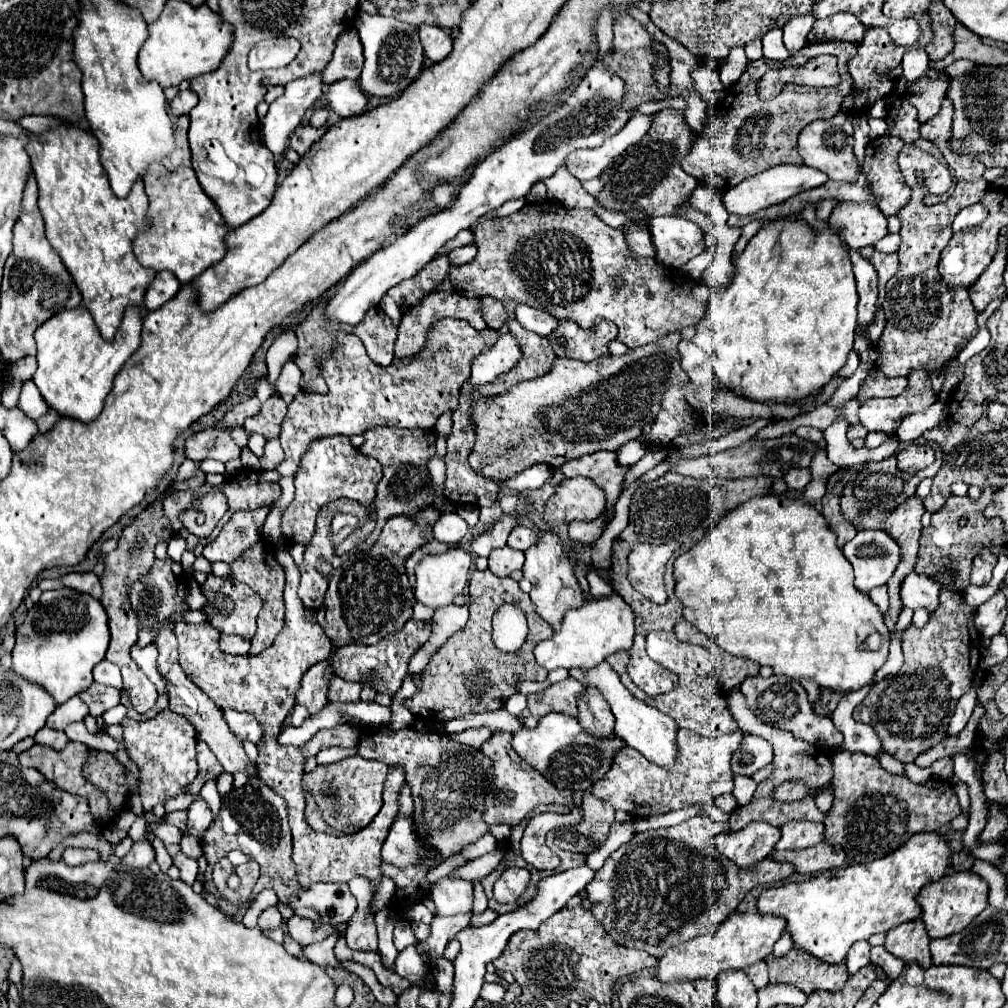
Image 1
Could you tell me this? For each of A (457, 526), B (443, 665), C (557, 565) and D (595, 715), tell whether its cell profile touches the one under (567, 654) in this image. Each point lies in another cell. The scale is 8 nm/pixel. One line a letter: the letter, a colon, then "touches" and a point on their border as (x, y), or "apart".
A: apart
B: touches (534, 655)
C: touches (566, 611)
D: apart

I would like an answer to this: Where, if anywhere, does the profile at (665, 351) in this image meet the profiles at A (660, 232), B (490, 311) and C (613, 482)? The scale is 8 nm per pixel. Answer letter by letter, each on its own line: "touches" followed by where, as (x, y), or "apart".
A: apart
B: apart
C: touches (587, 454)

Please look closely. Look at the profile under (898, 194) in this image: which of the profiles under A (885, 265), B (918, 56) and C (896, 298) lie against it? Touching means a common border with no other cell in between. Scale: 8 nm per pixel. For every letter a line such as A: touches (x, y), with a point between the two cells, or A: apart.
A: apart
B: apart
C: touches (905, 204)

